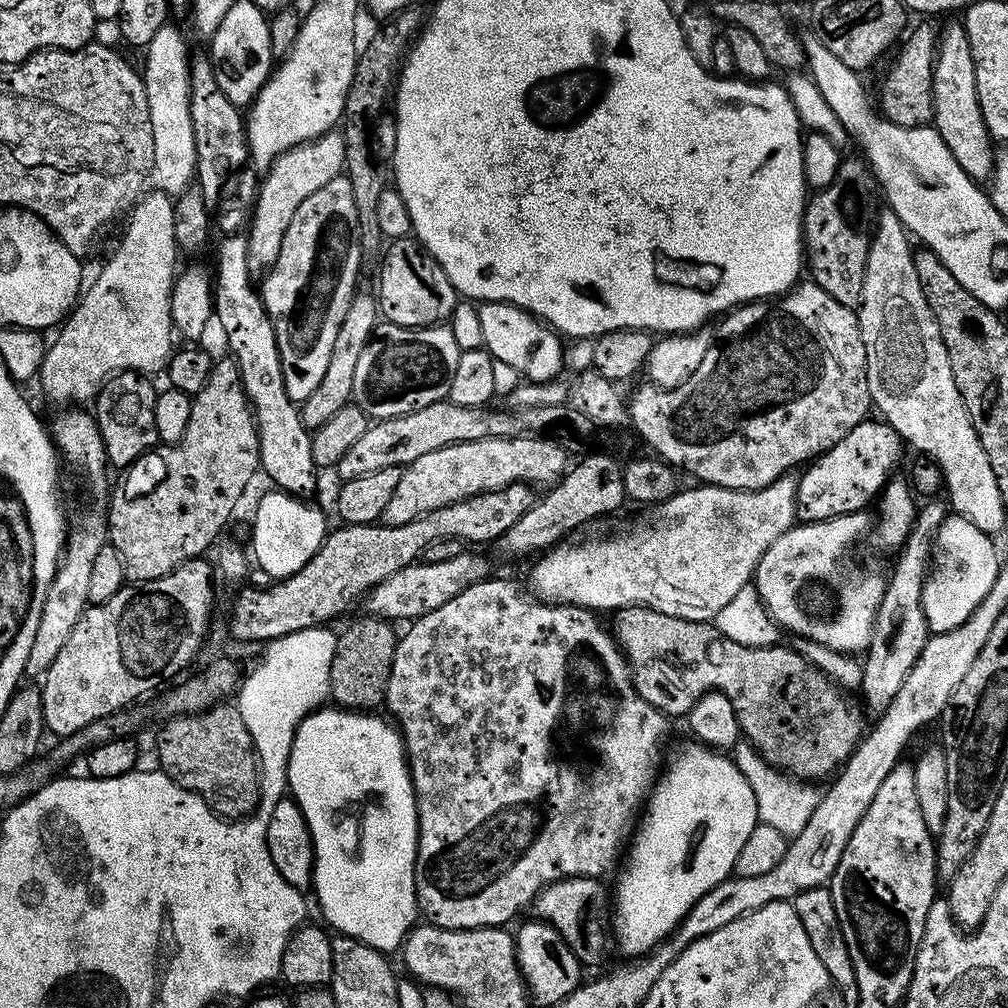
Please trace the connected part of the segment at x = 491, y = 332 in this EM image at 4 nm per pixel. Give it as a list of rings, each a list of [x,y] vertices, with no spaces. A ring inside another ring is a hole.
[[[484,302],[478,307],[478,319],[482,321],[484,347],[493,360],[501,360],[514,366],[525,381],[550,381],[561,375],[564,365],[565,345],[561,337],[543,320],[524,311],[516,304]]]

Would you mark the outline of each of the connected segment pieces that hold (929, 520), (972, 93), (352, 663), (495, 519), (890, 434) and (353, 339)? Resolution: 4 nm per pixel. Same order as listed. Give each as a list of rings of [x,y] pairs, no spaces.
[[[932,498],[919,505],[908,539],[899,549],[900,557],[896,560],[892,577],[889,575],[884,585],[884,597],[876,611],[876,621],[872,624],[872,641],[862,656],[864,673],[859,689],[869,710],[875,714],[883,714],[890,702],[894,702],[894,694],[902,690],[906,674],[910,674],[914,662],[918,662],[918,654],[922,654],[922,646],[926,646],[928,641],[930,631],[923,612],[922,592],[929,574],[935,536],[949,515],[949,505],[943,499]]]
[[[952,18],[945,28],[941,27],[938,32],[936,42],[936,58],[932,62],[932,124],[936,133],[950,146],[950,154],[966,170],[966,174],[971,180],[984,182],[991,177],[994,171],[994,152],[992,147],[994,141],[988,135],[988,127],[982,118],[982,110],[978,102],[978,90],[976,89],[976,79],[974,78],[974,58],[970,54],[970,42],[966,38],[966,30],[959,19]]]
[[[379,616],[363,619],[337,635],[334,662],[330,662],[330,696],[345,710],[376,710],[384,704],[396,653],[398,632],[392,629],[395,627]]]
[[[511,484],[497,492],[479,492],[466,500],[459,500],[450,506],[442,506],[438,510],[430,510],[402,526],[390,526],[385,523],[374,524],[344,524],[340,528],[334,527],[327,533],[320,549],[300,570],[284,579],[277,579],[267,587],[245,586],[236,596],[236,605],[232,608],[232,636],[236,640],[260,640],[267,642],[277,640],[286,634],[294,634],[298,630],[317,627],[318,622],[332,622],[335,616],[340,616],[352,603],[367,596],[369,590],[378,586],[394,570],[402,570],[406,565],[423,557],[424,551],[431,543],[442,539],[458,539],[472,546],[495,542],[499,536],[506,534],[530,506],[534,506],[538,499],[533,485]]]
[[[869,418],[854,426],[842,442],[820,453],[799,473],[801,476],[796,480],[797,521],[813,524],[865,511],[869,507],[867,504],[871,500],[873,503],[893,479],[895,472],[892,471],[899,466],[903,452],[906,452],[904,441],[883,419]]]
[[[364,290],[357,291],[350,306],[346,310],[346,318],[342,318],[342,326],[338,328],[338,338],[334,338],[334,354],[330,354],[330,366],[326,366],[326,375],[318,382],[314,394],[302,401],[304,425],[310,430],[323,429],[325,424],[338,414],[352,400],[354,386],[354,370],[362,367],[360,359],[368,348],[368,339],[378,328],[378,300],[375,295],[367,296]]]

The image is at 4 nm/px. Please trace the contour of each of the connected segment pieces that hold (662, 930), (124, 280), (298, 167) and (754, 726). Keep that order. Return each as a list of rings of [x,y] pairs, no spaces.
[[[699,742],[691,743],[673,758],[668,769],[667,766],[663,769],[662,775],[647,793],[646,811],[639,817],[634,839],[626,848],[628,868],[619,869],[610,928],[615,936],[615,947],[617,944],[626,955],[632,956],[628,958],[647,956],[675,932],[702,894],[733,875],[742,845],[758,823],[754,791],[734,760],[715,748]]]
[[[159,190],[145,191],[144,195],[136,201],[131,209],[130,217],[132,221],[128,224],[128,229],[124,232],[124,241],[120,244],[120,253],[105,266],[100,272],[100,277],[93,282],[92,285],[87,285],[86,291],[83,293],[82,299],[73,307],[66,322],[59,325],[60,333],[56,336],[56,341],[47,345],[44,353],[44,360],[40,364],[38,373],[38,381],[40,380],[40,388],[53,400],[54,403],[60,404],[56,406],[84,406],[84,404],[93,399],[96,393],[100,390],[100,385],[104,383],[108,377],[113,376],[116,372],[139,372],[141,374],[153,374],[165,367],[168,362],[168,357],[174,351],[174,343],[172,344],[172,336],[174,337],[174,329],[172,327],[172,286],[176,283],[178,275],[178,267],[176,268],[176,254],[178,255],[178,247],[174,236],[175,210],[173,208],[173,197],[168,196],[165,192]]]
[[[333,130],[316,140],[309,140],[307,144],[302,144],[299,148],[291,148],[289,152],[283,152],[277,160],[272,161],[267,169],[269,172],[268,177],[264,180],[264,185],[262,183],[259,185],[250,217],[250,227],[246,232],[248,265],[252,273],[264,274],[272,267],[272,263],[278,258],[278,250],[282,250],[282,238],[286,238],[286,226],[290,226],[291,220],[294,219],[294,210],[298,210],[298,206],[302,206],[302,202],[306,198],[310,198],[310,194],[314,194],[314,190],[322,190],[322,186],[326,186],[326,182],[330,182],[344,172],[345,154],[344,137],[339,131]]]
[[[641,604],[615,609],[611,616],[612,638],[628,662],[632,684],[638,694],[665,717],[687,717],[698,698],[708,692],[721,692],[730,698],[730,706],[734,706],[743,739],[760,752],[762,759],[788,776],[807,782],[831,777],[860,743],[861,713],[852,713],[852,704],[839,683],[829,677],[823,667],[811,665],[795,647],[783,648],[780,642],[764,648],[740,645],[720,632],[715,623],[674,618],[674,614],[662,614],[662,610]]]

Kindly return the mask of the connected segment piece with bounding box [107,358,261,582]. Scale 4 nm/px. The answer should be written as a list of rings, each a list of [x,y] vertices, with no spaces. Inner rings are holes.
[[[225,358],[225,360],[217,359],[210,370],[210,378],[206,382],[206,386],[196,396],[192,397],[190,422],[186,426],[186,434],[182,434],[182,438],[177,444],[160,444],[153,448],[151,452],[143,452],[133,464],[128,465],[126,471],[123,473],[123,476],[125,475],[124,481],[117,488],[115,485],[111,489],[107,514],[108,540],[116,547],[118,554],[122,554],[122,562],[126,562],[128,580],[132,582],[157,580],[166,574],[170,574],[178,565],[184,564],[188,560],[203,557],[205,555],[204,551],[212,543],[215,545],[221,539],[221,537],[219,538],[220,531],[227,526],[228,519],[232,516],[232,511],[239,506],[240,499],[243,498],[244,491],[247,490],[248,483],[252,480],[252,475],[260,471],[260,443],[258,442],[258,434],[256,433],[256,420],[252,417],[252,408],[248,405],[248,399],[240,381],[240,371],[235,360],[231,358]]]

